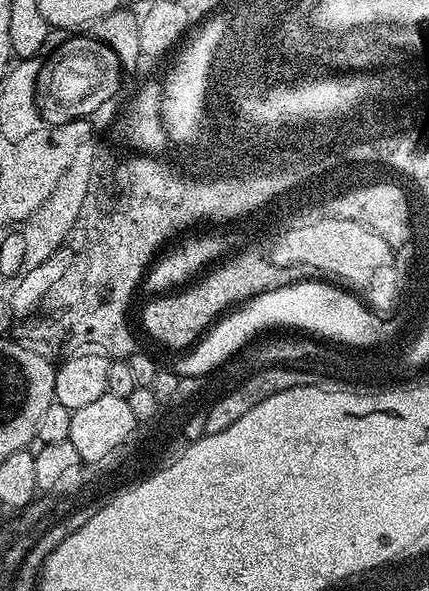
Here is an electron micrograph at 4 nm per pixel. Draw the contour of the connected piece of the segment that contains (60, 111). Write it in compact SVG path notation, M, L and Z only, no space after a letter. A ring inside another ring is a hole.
M79 33L68 36L44 60L35 84L35 105L47 125L61 125L90 118L119 91L125 70L117 53L100 38Z

